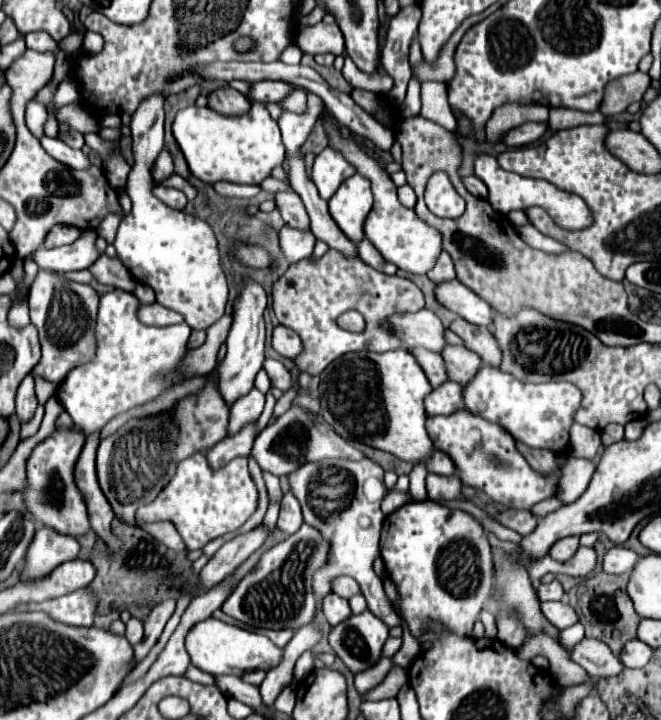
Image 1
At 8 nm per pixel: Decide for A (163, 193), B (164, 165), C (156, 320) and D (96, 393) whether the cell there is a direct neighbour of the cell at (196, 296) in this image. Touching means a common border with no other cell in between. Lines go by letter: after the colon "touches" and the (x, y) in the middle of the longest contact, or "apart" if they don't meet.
A: touches (164, 202)
B: touches (152, 167)
C: touches (172, 309)
D: touches (188, 325)

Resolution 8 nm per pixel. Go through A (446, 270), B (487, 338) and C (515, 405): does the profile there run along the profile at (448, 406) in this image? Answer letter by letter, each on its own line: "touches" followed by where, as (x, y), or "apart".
A: apart
B: apart
C: touches (463, 396)

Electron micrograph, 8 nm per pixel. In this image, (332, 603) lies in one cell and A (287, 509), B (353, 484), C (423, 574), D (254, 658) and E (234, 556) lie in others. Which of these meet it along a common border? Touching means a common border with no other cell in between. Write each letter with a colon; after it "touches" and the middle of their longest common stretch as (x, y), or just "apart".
A: apart
B: touches (322, 599)
C: apart
D: apart
E: apart

